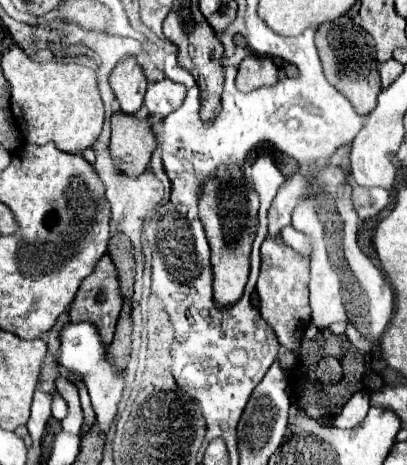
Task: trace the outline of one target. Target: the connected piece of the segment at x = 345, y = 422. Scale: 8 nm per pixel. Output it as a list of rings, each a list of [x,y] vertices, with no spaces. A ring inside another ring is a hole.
[[[366,390],[356,392],[352,398],[346,402],[342,412],[333,420],[334,426],[348,428],[348,426],[357,426],[366,418],[370,408],[370,396]]]

